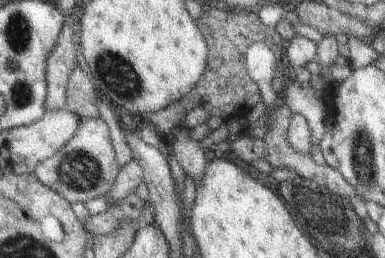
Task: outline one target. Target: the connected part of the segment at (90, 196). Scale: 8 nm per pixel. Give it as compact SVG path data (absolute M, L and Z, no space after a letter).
M81 117L80 130L77 135L53 157L47 158L37 166L37 180L51 190L61 194L71 203L86 203L105 196L113 188L121 166L115 158L115 148L111 142L109 124L103 118Z

